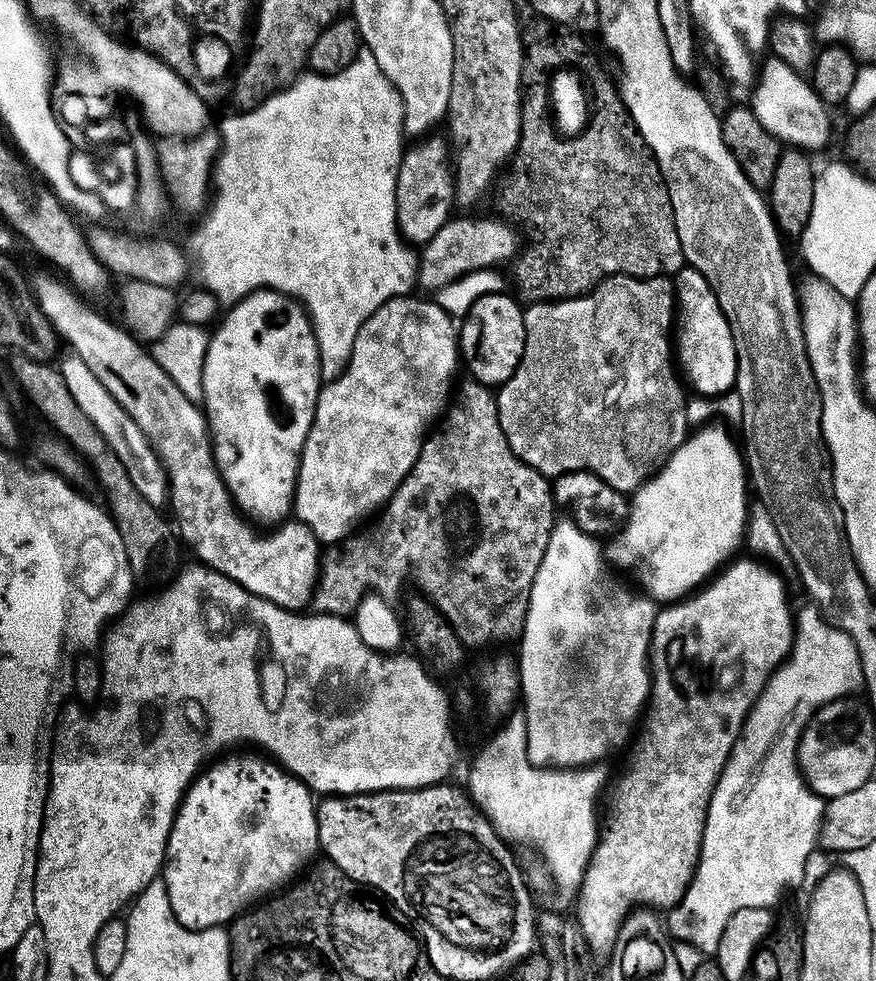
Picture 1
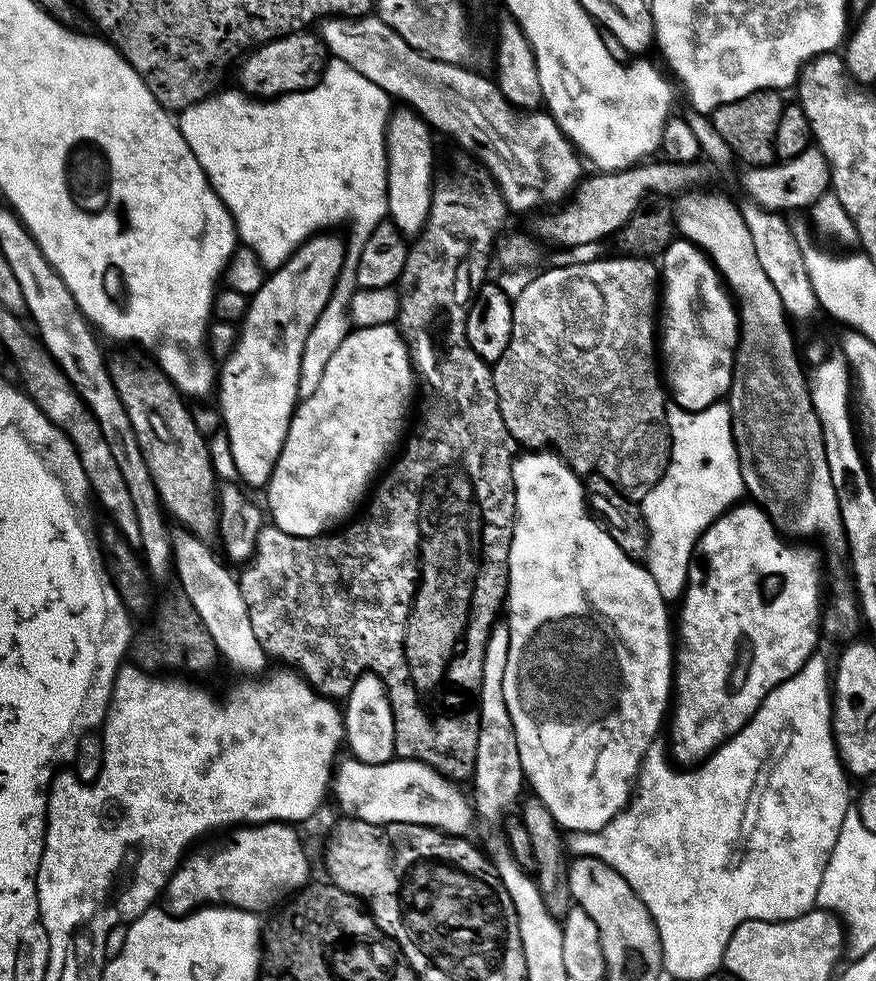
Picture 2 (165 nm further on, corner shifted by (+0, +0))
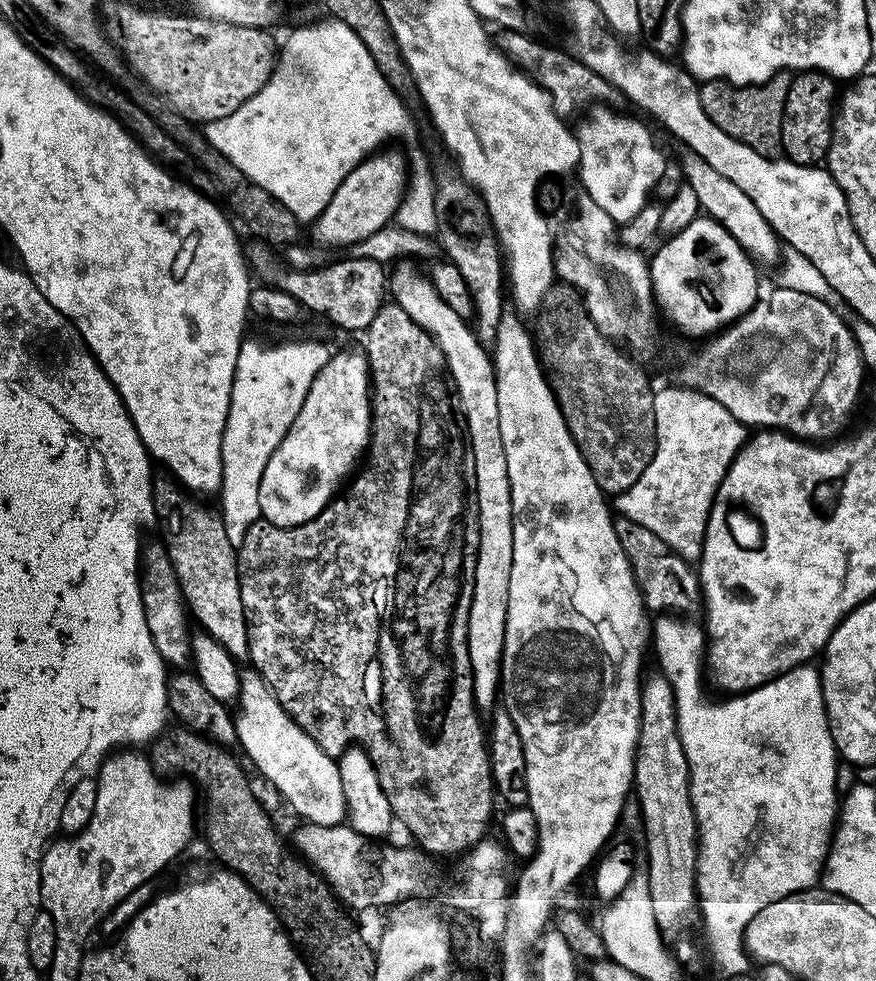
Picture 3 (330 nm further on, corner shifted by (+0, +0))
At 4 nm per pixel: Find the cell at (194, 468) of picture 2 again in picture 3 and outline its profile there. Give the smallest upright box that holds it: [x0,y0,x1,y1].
[152,479,248,661]

